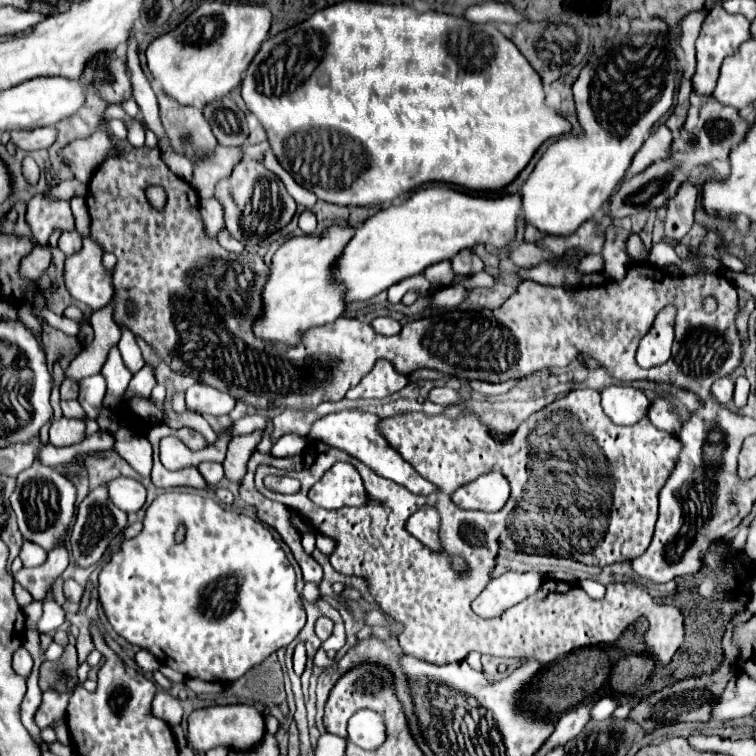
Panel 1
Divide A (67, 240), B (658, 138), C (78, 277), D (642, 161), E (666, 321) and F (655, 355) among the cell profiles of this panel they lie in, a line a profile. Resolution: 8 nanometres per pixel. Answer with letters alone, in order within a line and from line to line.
A
B D
C
E F

